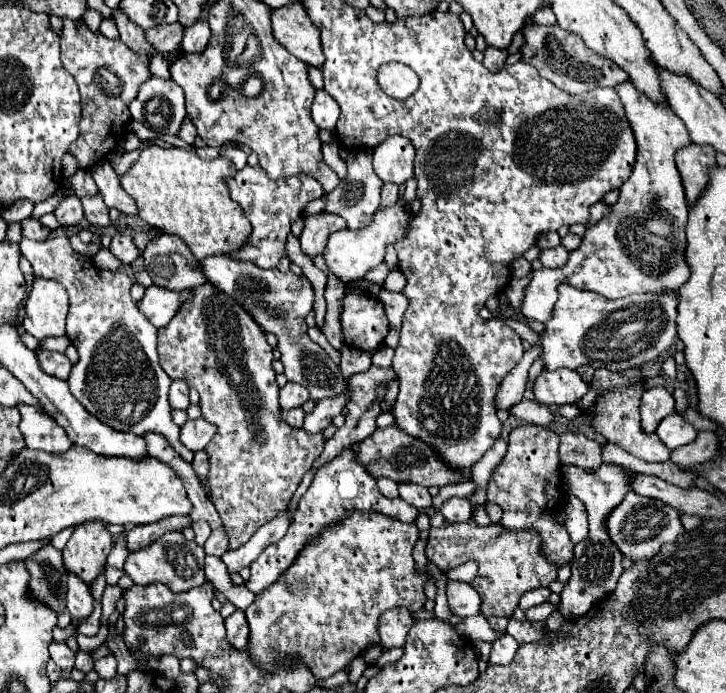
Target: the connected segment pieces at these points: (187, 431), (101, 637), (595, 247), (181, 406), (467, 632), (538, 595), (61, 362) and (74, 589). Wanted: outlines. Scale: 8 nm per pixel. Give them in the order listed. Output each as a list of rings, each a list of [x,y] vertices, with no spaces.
[[[198,418],[198,420],[188,420],[182,428],[180,428],[180,442],[196,452],[196,450],[204,450],[206,444],[212,440],[212,436],[216,434],[216,426]]]
[[[101,625],[100,631],[96,636],[89,637],[87,640],[83,640],[83,635],[78,635],[77,642],[79,648],[90,654],[92,651],[103,645],[107,635],[108,632],[105,625]]]
[[[622,82],[616,86],[616,92],[624,104],[626,118],[630,120],[630,126],[636,136],[638,144],[638,156],[634,170],[630,178],[620,186],[620,194],[616,204],[612,204],[612,212],[604,216],[600,222],[590,224],[582,236],[582,244],[570,252],[566,266],[562,268],[542,268],[534,272],[532,282],[526,288],[522,314],[540,322],[546,322],[552,314],[552,306],[556,302],[556,288],[562,282],[570,282],[572,286],[580,290],[592,290],[602,294],[604,298],[616,300],[630,294],[642,294],[642,292],[678,292],[680,286],[690,278],[690,270],[686,264],[686,222],[688,222],[688,202],[684,194],[684,186],[680,180],[680,174],[674,164],[674,156],[678,150],[692,144],[690,134],[684,126],[684,122],[666,106],[660,106],[640,94],[630,82]]]
[[[174,380],[170,386],[170,406],[178,410],[186,410],[190,406],[188,400],[188,384],[184,380]]]
[[[482,614],[464,618],[458,626],[456,626],[458,634],[462,634],[468,640],[488,640],[494,642],[496,640],[496,632],[490,628],[488,620]]]
[[[536,588],[536,590],[530,590],[530,592],[526,592],[526,594],[522,596],[520,608],[522,608],[522,610],[528,610],[528,608],[532,608],[532,606],[536,606],[536,604],[542,604],[542,602],[548,600],[550,594],[552,594],[552,592],[550,592],[548,588]]]
[[[40,350],[38,354],[38,362],[40,362],[40,368],[50,374],[50,376],[56,376],[60,380],[66,380],[70,370],[72,370],[72,362],[60,354],[60,352],[48,352],[48,350]]]
[[[70,574],[68,576],[68,596],[66,596],[66,608],[70,612],[70,616],[78,622],[84,622],[90,614],[92,614],[92,594],[90,588],[80,582],[78,576]]]

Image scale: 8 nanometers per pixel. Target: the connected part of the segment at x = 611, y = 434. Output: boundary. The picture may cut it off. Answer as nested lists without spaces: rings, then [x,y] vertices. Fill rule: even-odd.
[[[596,370],[594,380],[590,386],[596,386],[600,390],[612,390],[606,392],[604,396],[598,398],[594,412],[592,412],[592,426],[596,432],[600,432],[608,442],[614,442],[628,450],[630,454],[646,460],[646,462],[666,462],[670,458],[670,448],[662,444],[662,440],[656,434],[644,434],[640,430],[640,396],[642,396],[642,386],[636,386],[640,380],[638,370],[626,370],[624,374],[618,372],[608,372],[608,370]]]

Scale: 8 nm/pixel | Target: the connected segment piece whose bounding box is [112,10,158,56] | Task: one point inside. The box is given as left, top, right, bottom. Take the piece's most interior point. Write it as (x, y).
(133, 36)

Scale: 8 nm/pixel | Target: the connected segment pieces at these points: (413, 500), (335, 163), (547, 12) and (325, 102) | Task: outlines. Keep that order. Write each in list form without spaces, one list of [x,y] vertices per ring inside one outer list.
[[[400,484],[398,488],[400,488],[400,498],[406,500],[408,504],[412,504],[414,508],[422,510],[422,508],[432,506],[432,496],[430,496],[428,488],[414,486],[414,484]]]
[[[336,141],[325,143],[322,145],[323,159],[339,176],[340,179],[345,178],[347,174],[347,166],[344,160],[339,157],[339,145]]]
[[[544,7],[536,11],[532,16],[535,24],[540,25],[554,25],[556,24],[556,17],[550,7]]]
[[[318,90],[312,104],[312,120],[316,122],[316,126],[322,130],[334,130],[338,116],[340,106],[336,104],[336,100],[330,94],[326,94],[326,90]]]

